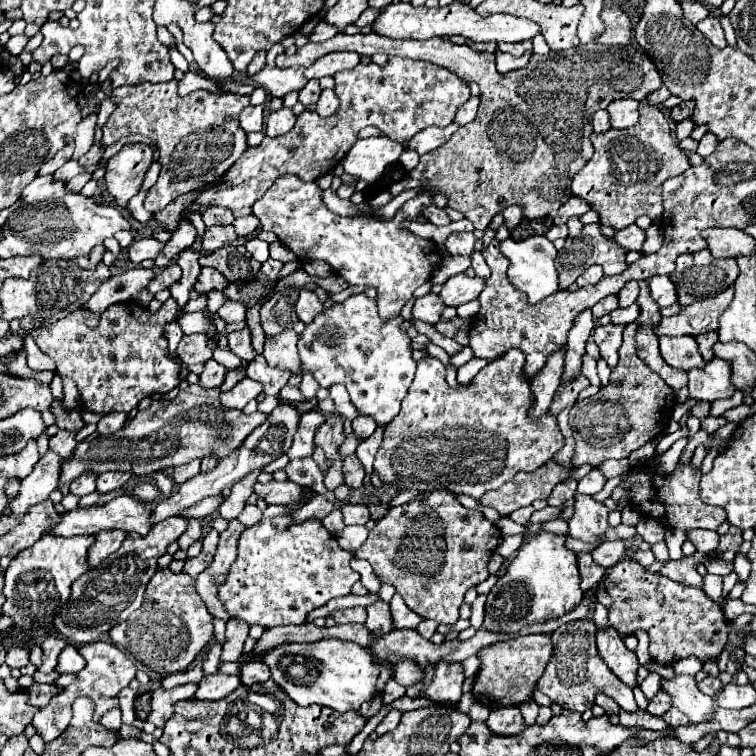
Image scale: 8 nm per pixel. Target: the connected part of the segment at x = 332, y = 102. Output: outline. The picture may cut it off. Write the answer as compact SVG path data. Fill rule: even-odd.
M326 89L326 91L322 91L322 95L320 95L318 103L316 103L316 113L322 115L322 117L330 117L338 109L338 105L340 105L340 101L338 101L336 93Z

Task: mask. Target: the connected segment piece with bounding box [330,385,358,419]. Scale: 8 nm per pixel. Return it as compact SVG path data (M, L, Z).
M332 385L330 387L330 399L336 405L336 411L346 419L356 419L358 413L354 413L354 405L350 405L350 397L346 393L344 385Z

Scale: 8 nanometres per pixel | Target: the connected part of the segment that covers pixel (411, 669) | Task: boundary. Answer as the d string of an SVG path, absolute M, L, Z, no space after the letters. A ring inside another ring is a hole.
M404 659L404 661L398 661L394 665L394 679L404 685L404 687L410 687L414 683L418 683L422 679L422 669L418 665L414 665L412 659Z

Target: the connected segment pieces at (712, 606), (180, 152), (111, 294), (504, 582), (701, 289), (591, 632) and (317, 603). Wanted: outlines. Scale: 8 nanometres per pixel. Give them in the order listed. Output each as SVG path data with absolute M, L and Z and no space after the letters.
M622 559L614 565L604 579L604 587L614 601L608 611L610 625L620 637L630 635L634 629L644 629L650 635L650 655L658 663L674 663L690 655L700 661L716 661L728 641L730 625L726 625L722 607L706 597L702 589L674 583L656 573L646 573L644 567L632 559Z
M172 79L158 85L146 83L134 87L118 87L112 91L112 101L118 105L102 127L102 143L108 147L120 137L140 133L154 141L160 149L158 161L162 169L156 184L144 199L145 209L152 213L164 209L174 197L216 181L248 149L246 133L238 121L240 111L250 105L246 95L192 91L190 95L180 97L176 93L176 81Z
M130 269L124 271L120 275L110 277L108 281L104 281L100 285L100 289L82 305L82 309L86 309L90 315L86 317L86 325L96 329L98 327L98 319L100 313L108 307L114 305L118 301L126 301L128 297L134 297L142 287L146 287L150 283L150 279L154 277L152 269Z
M540 531L516 551L504 577L500 577L488 593L484 629L494 633L518 633L522 625L544 623L552 617L560 617L582 601L584 593L580 589L578 557L566 549L564 543L566 535Z
M702 249L678 257L670 279L676 285L678 303L686 307L698 297L714 297L722 289L728 289L738 273L740 269L734 259L716 259L708 249Z
M592 619L572 621L570 625L558 627L552 633L552 643L554 643L554 653L552 653L552 659L550 659L544 675L536 683L538 691L548 695L562 709L570 709L570 711L578 711L578 713L592 709L598 693L612 697L624 711L634 712L638 709L633 690L624 685L614 673L610 673L608 665L602 661L602 657L596 649L596 625Z
M268 505L262 511L262 519L246 527L238 541L238 557L230 567L228 579L218 589L218 599L234 619L242 619L248 625L260 623L262 627L278 627L278 625L292 625L292 623L304 623L306 615L326 605L334 597L350 595L352 585L360 579L360 575L350 567L352 553L342 551L336 543L336 537L326 531L322 521L310 519L302 523L292 523L290 513L294 511L294 505Z

